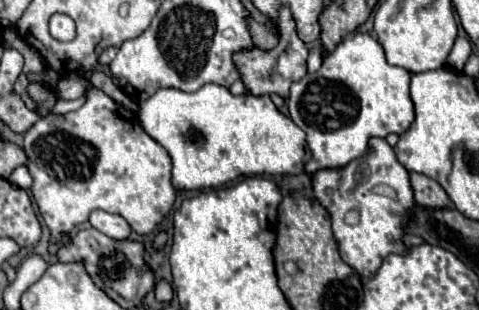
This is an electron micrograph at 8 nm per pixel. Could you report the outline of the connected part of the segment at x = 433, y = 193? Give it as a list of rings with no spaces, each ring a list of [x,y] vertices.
[[[411,174],[411,184],[415,190],[415,202],[425,208],[447,208],[451,206],[451,200],[447,192],[437,184],[437,180],[425,176],[425,174]]]

